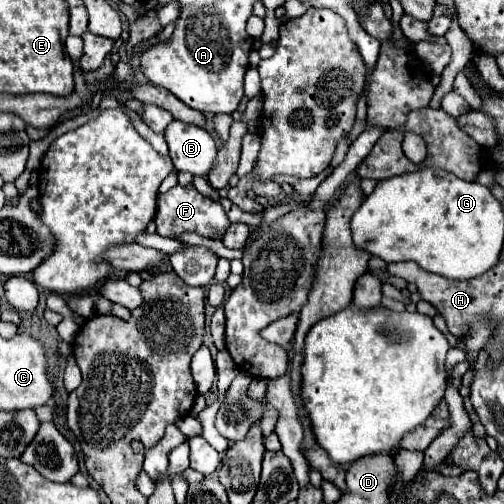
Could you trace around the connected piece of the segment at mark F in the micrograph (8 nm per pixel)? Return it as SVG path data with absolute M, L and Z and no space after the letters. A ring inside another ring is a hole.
M177 184L169 192L159 196L155 222L157 222L157 234L159 236L173 238L173 236L177 236L181 232L197 232L197 234L201 234L205 238L215 238L215 240L219 240L221 234L225 234L225 230L231 224L225 210L223 210L223 206L209 200L207 196L199 194L191 184L189 186L179 186Z

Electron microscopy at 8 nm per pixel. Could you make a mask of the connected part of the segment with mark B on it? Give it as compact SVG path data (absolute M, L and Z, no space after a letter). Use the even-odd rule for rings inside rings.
M173 120L165 128L165 140L169 144L169 156L175 170L207 176L217 156L215 140L207 130Z

